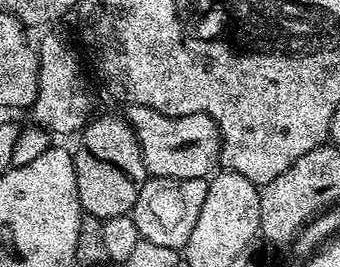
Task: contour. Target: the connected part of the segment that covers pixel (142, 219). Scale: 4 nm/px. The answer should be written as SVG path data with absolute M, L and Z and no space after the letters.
M154 176L145 180L130 213L140 231L140 239L154 242L154 246L183 250L190 230L194 230L194 222L198 222L202 202L206 202L207 189L207 179L175 180Z

